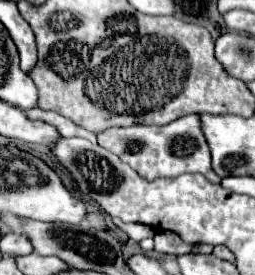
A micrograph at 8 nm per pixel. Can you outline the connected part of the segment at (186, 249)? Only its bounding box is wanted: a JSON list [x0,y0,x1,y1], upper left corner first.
[153,231,197,257]

